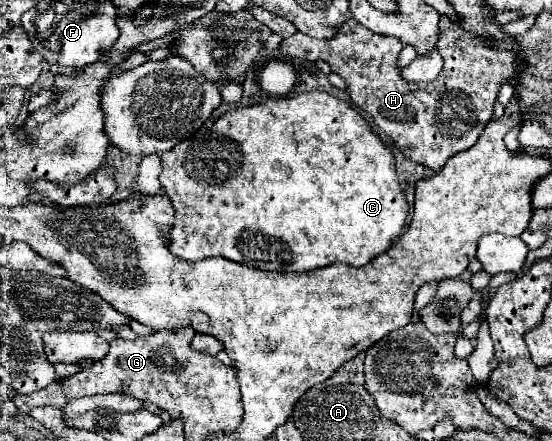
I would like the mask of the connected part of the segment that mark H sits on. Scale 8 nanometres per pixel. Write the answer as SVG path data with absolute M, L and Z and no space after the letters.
M440 17L438 31L438 53L444 59L444 69L432 83L406 83L396 67L402 49L400 41L372 33L352 19L340 27L340 33L332 41L294 33L282 41L280 51L298 59L326 61L348 83L348 95L356 107L374 119L406 159L440 171L452 155L470 149L488 121L492 121L500 87L516 77L516 53L490 47L484 39L454 25L446 17Z

